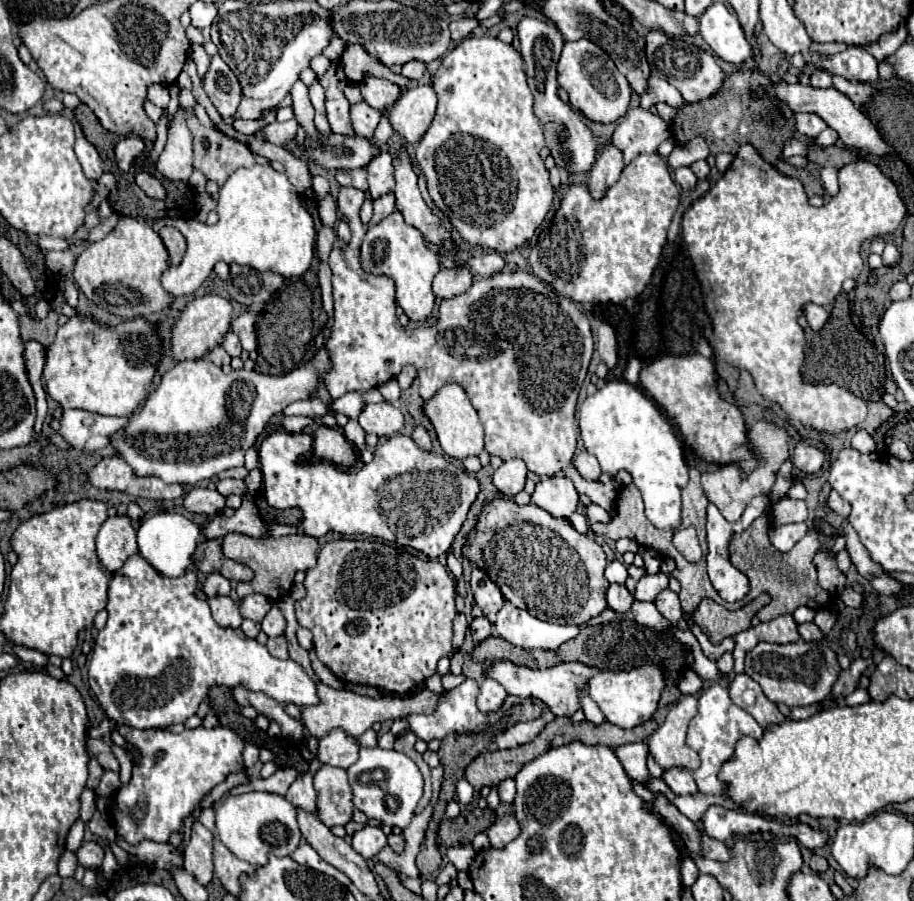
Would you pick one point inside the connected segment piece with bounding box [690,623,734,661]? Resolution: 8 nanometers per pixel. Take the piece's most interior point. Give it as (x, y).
(713, 651)

